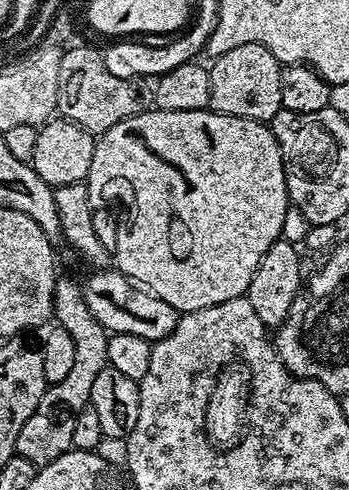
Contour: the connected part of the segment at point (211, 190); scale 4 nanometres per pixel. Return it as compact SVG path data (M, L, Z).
M146 109L138 115L119 121L119 125L111 125L111 129L100 132L93 145L93 160L87 180L90 200L102 199L105 203L113 203L118 199L125 212L121 215L121 224L117 227L117 251L115 247L115 267L140 285L150 294L167 301L179 311L198 311L211 305L219 305L223 301L242 298L251 285L251 277L255 277L255 269L259 269L259 261L271 249L276 239L282 238L285 218L291 215L291 204L287 185L285 184L285 166L281 156L281 147L277 138L266 124L250 119L240 119L230 115L220 115L218 111L206 109L203 111L159 111Z

